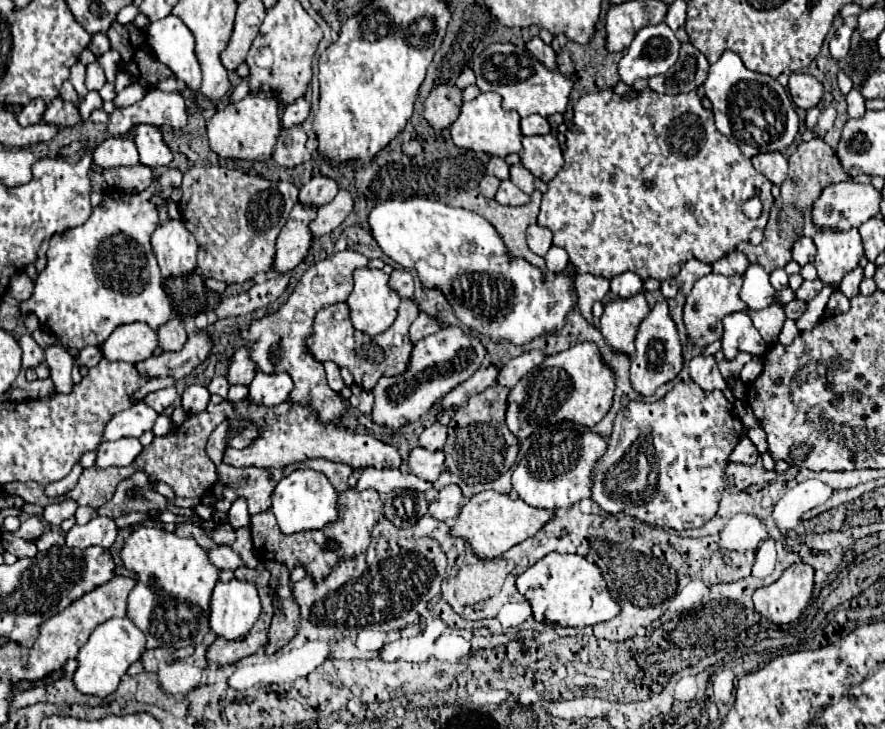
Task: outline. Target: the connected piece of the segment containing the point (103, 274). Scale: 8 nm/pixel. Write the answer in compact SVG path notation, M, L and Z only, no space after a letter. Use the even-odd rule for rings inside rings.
M168 169L144 193L122 195L110 191L84 225L54 235L46 253L48 265L38 275L34 295L20 303L22 315L34 313L42 327L48 327L60 341L78 349L102 343L114 327L126 323L142 321L152 329L166 323L172 315L172 305L150 249L150 235L158 227L158 211L150 195L162 189L162 195L168 197L180 181L182 173Z

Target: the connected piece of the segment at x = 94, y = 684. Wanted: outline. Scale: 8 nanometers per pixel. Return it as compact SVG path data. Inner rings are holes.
M114 617L106 623L98 625L88 643L78 653L78 671L74 673L74 685L84 695L98 695L106 697L116 691L122 675L128 671L132 663L140 659L140 655L146 651L146 635L134 627L130 617Z

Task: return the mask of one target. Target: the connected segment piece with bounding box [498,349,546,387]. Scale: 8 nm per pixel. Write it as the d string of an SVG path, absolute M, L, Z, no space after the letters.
M532 349L528 353L522 353L516 359L510 359L500 369L498 383L506 385L506 387L514 387L530 369L538 367L538 363L542 363L542 359L546 359L546 353L544 351L538 351L538 349Z

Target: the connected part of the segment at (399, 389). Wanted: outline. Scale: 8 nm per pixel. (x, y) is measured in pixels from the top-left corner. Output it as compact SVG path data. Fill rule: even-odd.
M442 327L438 333L420 339L414 345L410 365L406 373L398 377L382 377L374 387L374 409L372 419L378 425L400 429L424 415L436 401L440 401L448 391L466 381L482 365L486 349L478 337L462 327Z

